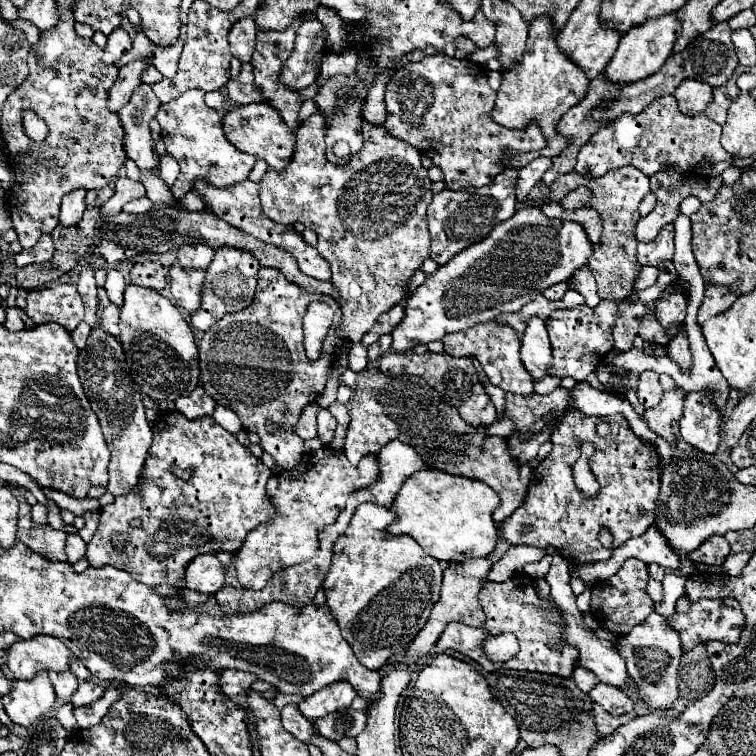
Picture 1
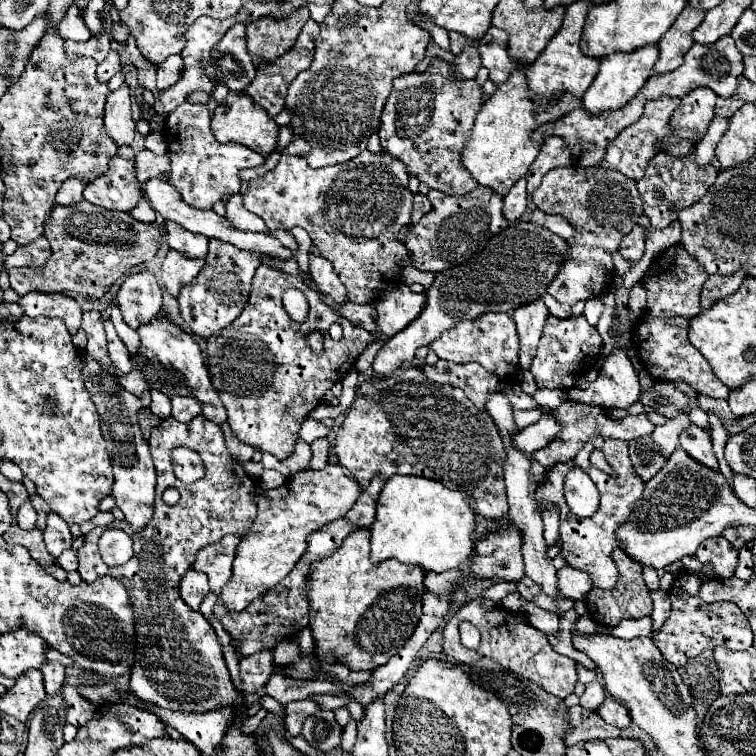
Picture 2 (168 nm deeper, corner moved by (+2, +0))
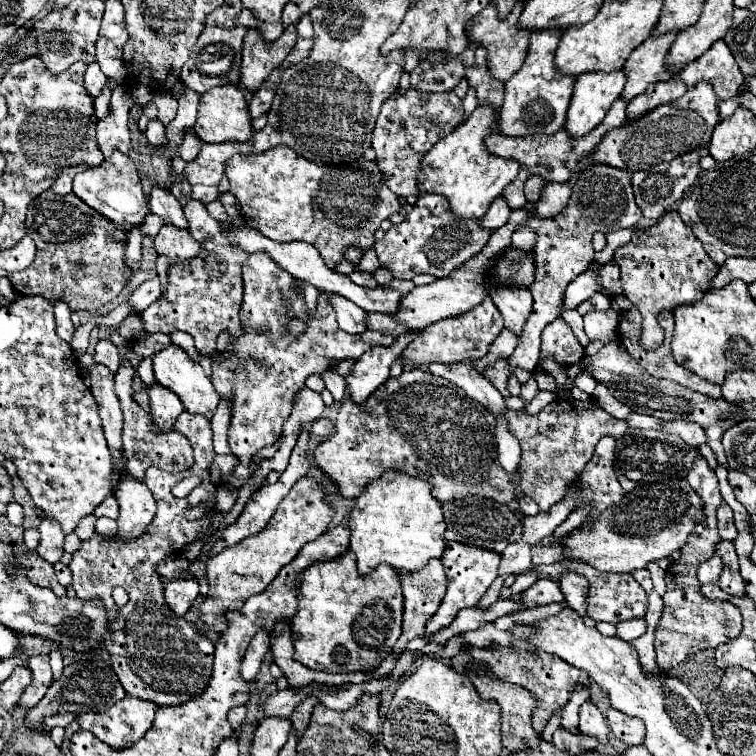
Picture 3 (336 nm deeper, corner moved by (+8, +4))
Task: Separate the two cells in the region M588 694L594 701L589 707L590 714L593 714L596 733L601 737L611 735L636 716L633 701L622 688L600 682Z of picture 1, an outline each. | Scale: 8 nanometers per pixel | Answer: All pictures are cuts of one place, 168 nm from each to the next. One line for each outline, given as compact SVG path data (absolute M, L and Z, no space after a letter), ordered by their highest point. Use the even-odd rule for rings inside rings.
M600 682L588 694L592 701L598 703L606 713L610 713L614 718L634 711L633 701L622 688Z
M593 703L592 707L589 707L590 714L593 714L594 726L596 726L596 733L601 737L611 735L617 728L627 723L630 719L636 716L634 711L630 711L619 718L614 718L610 713L606 713L605 709L602 709L598 703Z

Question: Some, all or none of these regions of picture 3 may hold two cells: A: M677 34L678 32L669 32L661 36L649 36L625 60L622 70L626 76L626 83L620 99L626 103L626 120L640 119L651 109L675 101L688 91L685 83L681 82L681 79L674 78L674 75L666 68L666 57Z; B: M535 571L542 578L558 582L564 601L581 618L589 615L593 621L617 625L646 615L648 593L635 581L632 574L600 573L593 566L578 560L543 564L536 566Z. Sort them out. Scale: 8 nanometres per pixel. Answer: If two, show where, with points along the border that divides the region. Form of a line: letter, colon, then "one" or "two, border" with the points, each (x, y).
A: two, border (673, 78), (652, 83), (626, 104)
B: two, border (558, 582), (560, 573), (563, 570), (580, 573), (587, 580), (587, 614)

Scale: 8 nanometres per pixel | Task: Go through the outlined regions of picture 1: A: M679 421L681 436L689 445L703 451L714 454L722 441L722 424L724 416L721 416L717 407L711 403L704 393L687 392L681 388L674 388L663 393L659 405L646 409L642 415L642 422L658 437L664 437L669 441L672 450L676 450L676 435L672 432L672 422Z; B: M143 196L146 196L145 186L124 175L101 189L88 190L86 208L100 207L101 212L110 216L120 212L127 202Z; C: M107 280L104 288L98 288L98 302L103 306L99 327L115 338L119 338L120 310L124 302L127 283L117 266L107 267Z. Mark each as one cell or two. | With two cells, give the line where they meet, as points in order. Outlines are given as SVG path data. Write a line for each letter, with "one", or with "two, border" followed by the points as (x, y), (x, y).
A: two, border (688, 392), (682, 403), (679, 420)
B: two, border (114, 181), (114, 193), (101, 207)
C: two, border (104, 288), (107, 299), (120, 309)

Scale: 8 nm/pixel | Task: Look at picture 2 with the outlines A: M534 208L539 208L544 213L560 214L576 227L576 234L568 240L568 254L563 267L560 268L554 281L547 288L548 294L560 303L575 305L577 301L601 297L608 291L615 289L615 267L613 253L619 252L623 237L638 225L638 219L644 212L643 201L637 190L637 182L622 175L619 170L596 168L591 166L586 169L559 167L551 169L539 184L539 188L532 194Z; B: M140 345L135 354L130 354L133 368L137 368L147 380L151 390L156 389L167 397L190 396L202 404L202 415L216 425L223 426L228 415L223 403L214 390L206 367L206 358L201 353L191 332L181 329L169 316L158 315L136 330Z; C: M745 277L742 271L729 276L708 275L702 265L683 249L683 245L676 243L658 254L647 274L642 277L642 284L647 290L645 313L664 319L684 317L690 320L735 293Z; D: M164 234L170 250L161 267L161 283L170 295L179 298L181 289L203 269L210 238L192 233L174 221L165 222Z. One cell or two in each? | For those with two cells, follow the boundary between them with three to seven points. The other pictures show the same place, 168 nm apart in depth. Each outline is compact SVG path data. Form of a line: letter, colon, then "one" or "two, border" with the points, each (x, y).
A: one
B: one
C: two, border (709, 275), (700, 290), (699, 305), (702, 311)
D: two, border (170, 250), (176, 250), (189, 258), (200, 257), (204, 259)

